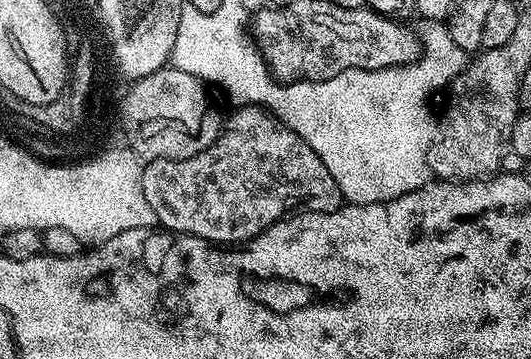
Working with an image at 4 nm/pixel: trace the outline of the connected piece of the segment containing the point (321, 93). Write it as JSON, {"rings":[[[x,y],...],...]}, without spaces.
{"rings":[[[425,21],[419,29],[421,57],[409,65],[392,65],[390,69],[349,69],[325,81],[294,79],[282,83],[268,71],[249,77],[252,104],[273,114],[288,129],[295,131],[323,159],[323,167],[331,171],[331,179],[339,183],[346,202],[370,205],[407,195],[421,189],[431,180],[429,148],[438,136],[439,121],[433,118],[433,93],[429,89],[448,90],[457,76],[465,70],[467,51],[451,39],[446,22]]]}

